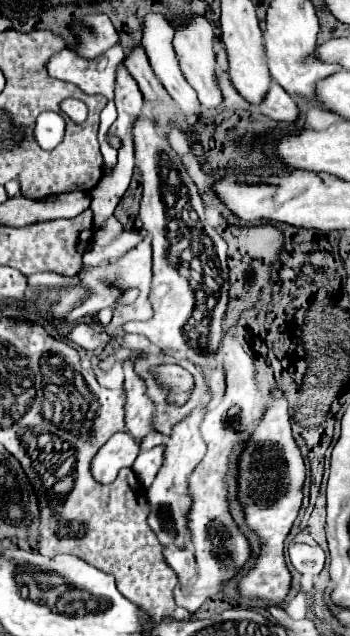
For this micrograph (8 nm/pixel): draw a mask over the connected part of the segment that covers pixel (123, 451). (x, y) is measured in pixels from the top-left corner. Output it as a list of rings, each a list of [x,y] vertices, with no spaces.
[[[115,434],[91,460],[91,474],[97,482],[113,482],[121,468],[129,468],[139,454],[137,442],[129,434]]]

